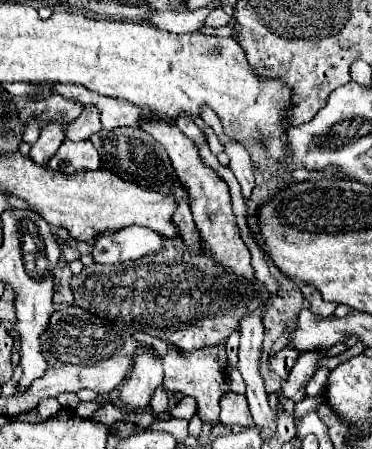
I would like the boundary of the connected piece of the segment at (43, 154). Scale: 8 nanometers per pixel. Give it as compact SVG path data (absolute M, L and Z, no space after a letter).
M50 120L44 128L42 128L42 134L38 138L36 144L32 144L32 150L30 150L30 158L36 160L38 164L46 166L46 162L56 154L58 146L62 144L64 140L64 132L68 128L70 122L62 122L62 120Z

